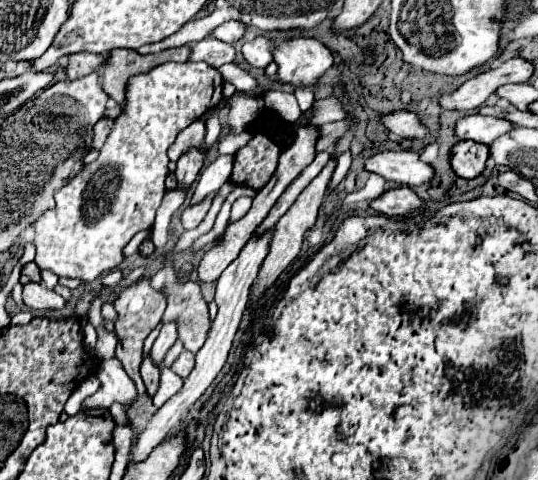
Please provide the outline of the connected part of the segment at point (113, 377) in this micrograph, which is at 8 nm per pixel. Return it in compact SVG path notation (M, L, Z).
M117 358L103 360L97 378L101 386L93 396L83 400L83 408L109 408L113 406L113 402L127 406L129 402L135 400L137 396L135 384L123 370L121 362L117 362Z

